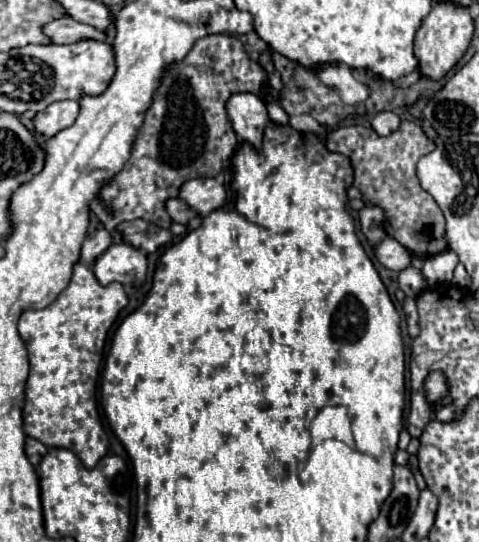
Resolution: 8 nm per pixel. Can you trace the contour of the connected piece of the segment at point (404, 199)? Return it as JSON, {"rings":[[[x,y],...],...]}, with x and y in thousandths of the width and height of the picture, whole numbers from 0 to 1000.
{"rings":[[[846,221],[837,225],[833,240],[825,240],[816,251],[791,251],[779,236],[762,232],[708,232],[691,240],[678,255],[678,266],[695,280],[712,280],[729,288],[737,314],[741,314],[741,336],[758,354],[758,369],[775,380],[795,380],[804,387],[804,428],[820,439],[829,439],[850,461],[862,469],[904,472],[933,458],[929,446],[929,402],[908,376],[904,362],[891,358],[871,328],[866,306],[879,288],[908,277],[908,266],[883,247],[875,232]]]}

